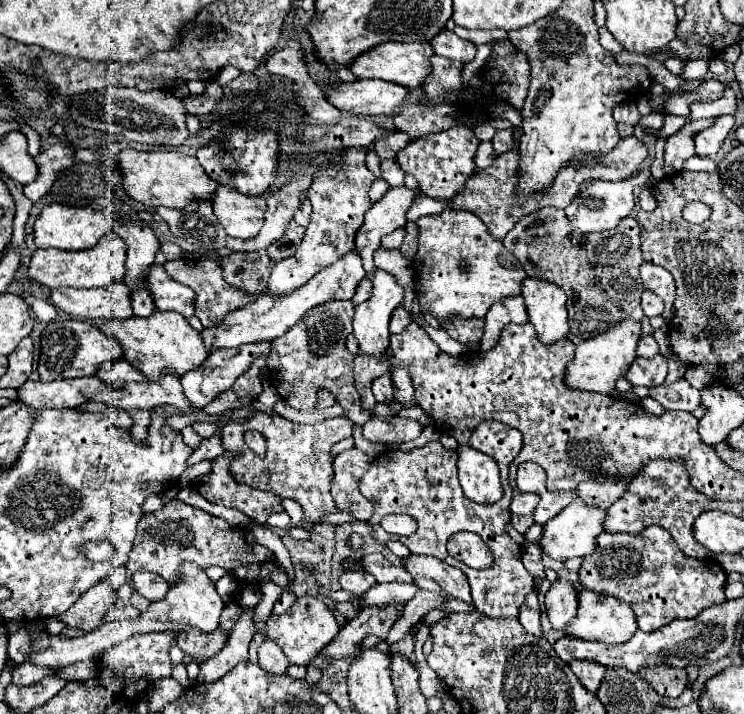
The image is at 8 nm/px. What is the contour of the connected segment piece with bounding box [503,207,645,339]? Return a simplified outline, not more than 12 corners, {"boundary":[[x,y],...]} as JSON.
{"boundary":[[563,209],[503,245],[567,293],[571,335],[643,321],[641,225],[581,233]]}

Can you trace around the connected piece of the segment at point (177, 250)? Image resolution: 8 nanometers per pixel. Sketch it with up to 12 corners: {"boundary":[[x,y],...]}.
{"boundary":[[173,241],[161,243],[167,259],[179,259],[181,247]]}

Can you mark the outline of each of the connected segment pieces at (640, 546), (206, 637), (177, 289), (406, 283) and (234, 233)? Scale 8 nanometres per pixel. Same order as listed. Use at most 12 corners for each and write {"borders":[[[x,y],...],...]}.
{"borders":[[[659,525],[601,533],[579,587],[633,607],[639,629],[725,601],[715,559]],[[229,631],[179,633],[179,647],[197,663],[221,651]],[[163,267],[149,271],[157,309],[195,313],[195,293]],[[375,251],[375,267],[385,269],[405,289],[403,309],[411,313],[413,263],[399,251]],[[217,187],[213,211],[227,235],[253,239],[265,197]]]}

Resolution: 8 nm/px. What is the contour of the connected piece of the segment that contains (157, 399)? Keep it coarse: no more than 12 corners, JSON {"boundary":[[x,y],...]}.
{"boundary":[[177,377],[127,383],[111,403],[123,411],[169,403],[187,413]]}

